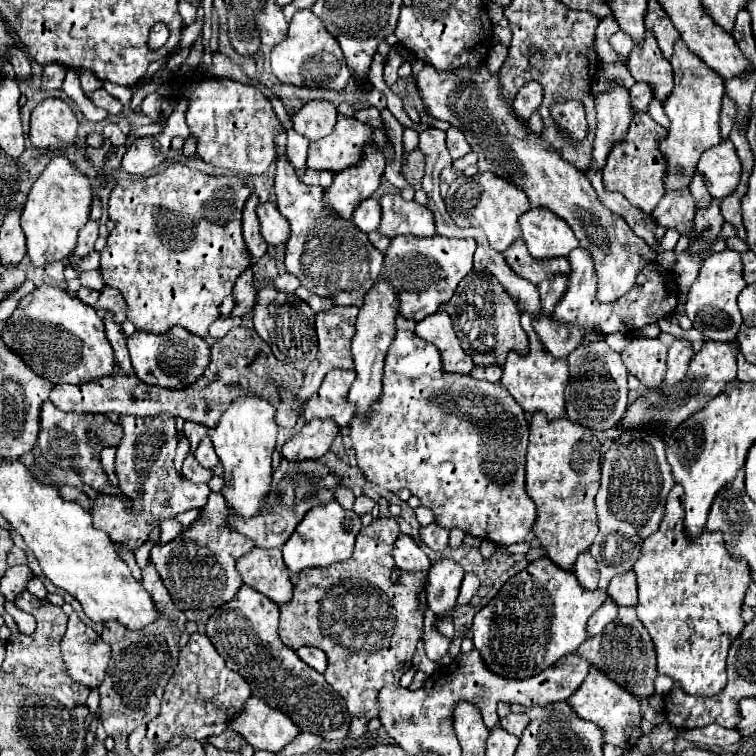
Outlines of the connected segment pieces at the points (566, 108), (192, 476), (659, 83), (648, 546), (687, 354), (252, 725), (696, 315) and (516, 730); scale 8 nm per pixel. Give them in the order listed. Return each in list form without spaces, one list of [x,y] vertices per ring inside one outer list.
[[[568,100],[554,106],[554,118],[560,126],[572,134],[572,138],[582,140],[586,134],[586,118],[584,118],[584,104],[582,100]]]
[[[188,454],[186,460],[184,460],[184,464],[182,464],[180,476],[186,478],[186,480],[190,480],[190,482],[198,482],[198,484],[200,484],[200,482],[210,482],[212,476],[214,476],[214,472],[202,468],[202,466],[196,462],[194,454]]]
[[[646,30],[644,40],[634,44],[628,56],[628,70],[636,82],[650,82],[656,98],[664,100],[672,92],[672,66],[662,56],[652,30]]]
[[[674,484],[666,500],[666,512],[660,522],[658,532],[650,534],[640,550],[640,558],[634,564],[638,576],[638,604],[636,612],[640,622],[650,632],[656,654],[658,672],[672,676],[672,680],[682,684],[686,694],[714,696],[726,686],[726,656],[732,640],[742,632],[744,620],[740,618],[740,606],[744,594],[750,586],[748,562],[728,554],[724,538],[720,532],[702,532],[698,538],[688,538],[684,528],[682,510],[682,486]]]
[[[682,338],[672,342],[672,346],[668,350],[668,370],[664,374],[664,382],[668,382],[668,386],[674,386],[674,382],[684,378],[694,354],[696,352],[692,348],[692,342],[682,340]]]
[[[256,696],[248,698],[244,714],[240,714],[240,718],[234,718],[230,728],[240,732],[248,744],[254,746],[254,750],[268,752],[280,752],[300,734],[300,728],[292,718],[280,710],[268,708]]]
[[[724,250],[710,254],[700,268],[700,278],[692,284],[686,300],[686,314],[692,320],[694,328],[704,332],[712,340],[732,340],[740,330],[740,310],[736,304],[738,294],[746,288],[742,278],[742,258],[736,250]]]
[[[508,714],[508,716],[504,716],[502,720],[500,720],[500,726],[506,730],[506,732],[510,732],[510,734],[514,734],[514,736],[520,736],[522,732],[524,732],[524,728],[528,726],[528,722],[530,722],[530,718],[526,716],[526,714]]]

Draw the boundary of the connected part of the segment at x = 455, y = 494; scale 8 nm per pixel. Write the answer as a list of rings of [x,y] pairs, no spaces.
[[[398,330],[396,338],[392,342],[392,346],[388,348],[386,354],[386,366],[384,366],[384,388],[380,394],[380,402],[376,402],[376,410],[372,410],[372,414],[364,416],[364,418],[354,418],[350,422],[352,428],[352,446],[358,458],[358,468],[362,470],[362,474],[376,486],[386,488],[390,492],[398,492],[398,488],[408,488],[414,496],[420,498],[422,506],[430,508],[436,514],[436,524],[440,524],[442,528],[450,530],[450,528],[460,528],[466,534],[472,536],[480,536],[484,540],[502,544],[502,546],[510,546],[516,542],[524,542],[528,538],[528,534],[532,532],[534,524],[536,524],[536,504],[532,502],[532,498],[526,492],[526,480],[524,480],[524,466],[526,466],[526,444],[528,444],[528,420],[526,414],[522,410],[522,406],[508,394],[508,390],[502,386],[502,382],[486,382],[486,380],[476,380],[470,374],[452,374],[446,372],[442,368],[440,362],[440,350],[430,344],[424,342],[422,338],[418,338],[414,332],[410,330]]]

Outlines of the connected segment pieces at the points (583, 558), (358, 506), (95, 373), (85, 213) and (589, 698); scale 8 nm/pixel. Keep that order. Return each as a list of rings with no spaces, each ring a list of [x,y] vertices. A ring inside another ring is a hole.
[[[582,552],[582,554],[580,554],[580,558],[578,558],[576,564],[574,564],[574,574],[576,574],[578,582],[580,582],[584,588],[588,588],[588,590],[598,588],[598,578],[600,578],[600,574],[598,574],[596,560],[592,558],[590,552]]]
[[[362,494],[362,496],[358,496],[356,498],[356,502],[354,502],[354,512],[356,514],[364,514],[364,512],[372,512],[372,508],[374,508],[374,500],[372,498],[368,498],[366,494]]]
[[[44,284],[24,296],[14,314],[8,318],[2,338],[12,350],[24,356],[36,374],[54,384],[86,384],[112,374],[116,368],[114,350],[106,338],[104,322],[98,316],[98,310],[58,286]]]
[[[56,156],[32,184],[32,190],[22,208],[22,230],[26,234],[28,256],[34,266],[44,266],[66,258],[74,246],[78,232],[90,220],[92,186],[90,178],[78,170],[66,156]]]
[[[596,666],[590,668],[586,680],[582,682],[582,686],[576,690],[576,694],[572,694],[572,698],[568,698],[570,706],[576,710],[576,714],[584,720],[596,722],[598,726],[604,728],[604,742],[620,746],[624,750],[630,750],[636,746],[638,738],[642,736],[642,728],[640,728],[640,704],[638,698],[628,694],[628,690],[620,688],[616,682],[612,682],[608,676],[604,676],[604,672],[600,672]]]

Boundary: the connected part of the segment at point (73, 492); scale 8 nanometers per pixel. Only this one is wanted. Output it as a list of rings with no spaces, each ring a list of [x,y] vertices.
[[[68,484],[56,486],[56,488],[58,488],[58,492],[60,492],[60,496],[62,496],[64,500],[72,500],[72,502],[78,502],[78,504],[86,506],[88,498],[86,498],[86,494],[82,494],[78,488],[74,488],[74,486],[68,486]]]

